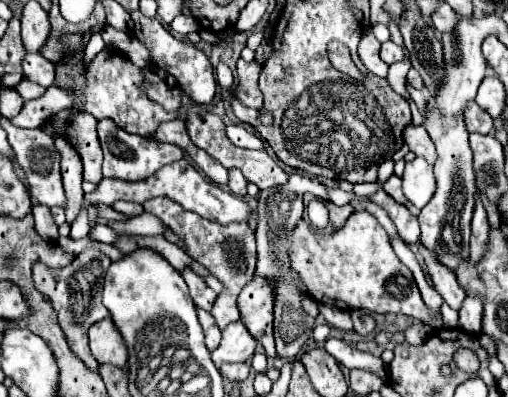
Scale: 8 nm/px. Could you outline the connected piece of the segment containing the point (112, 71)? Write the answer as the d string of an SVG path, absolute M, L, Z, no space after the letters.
M104 47L88 67L88 87L86 87L86 111L96 119L110 117L126 133L136 133L142 137L152 135L160 123L177 119L178 111L167 112L161 105L148 99L142 89L142 69L138 69L122 53Z

